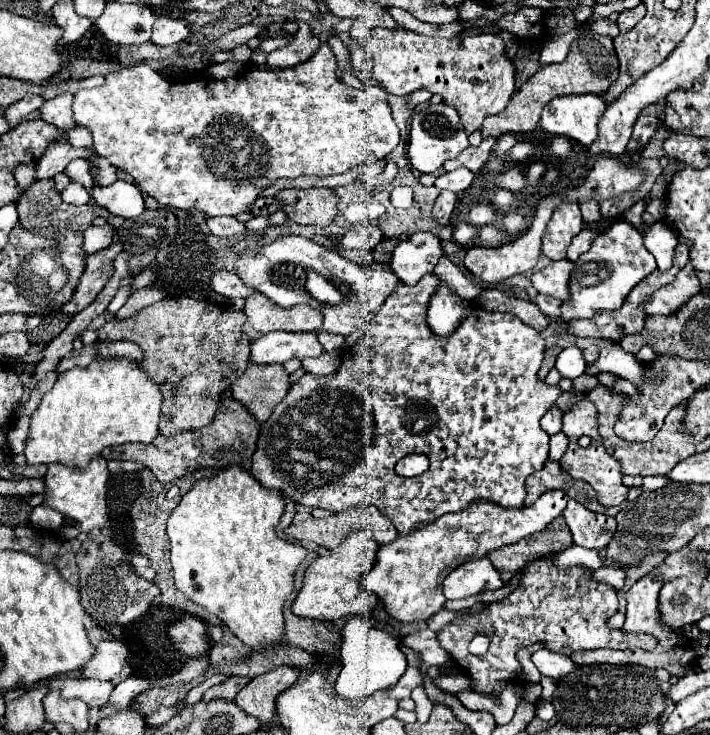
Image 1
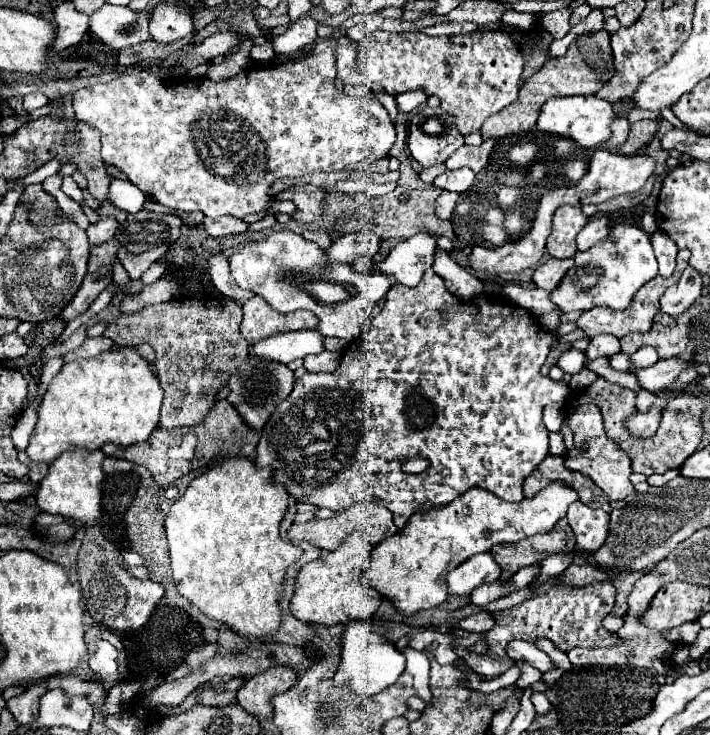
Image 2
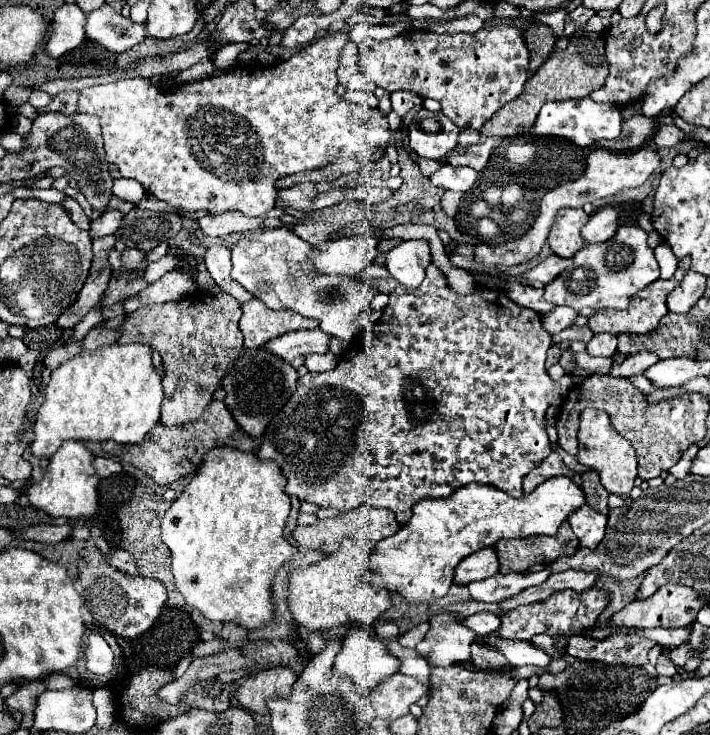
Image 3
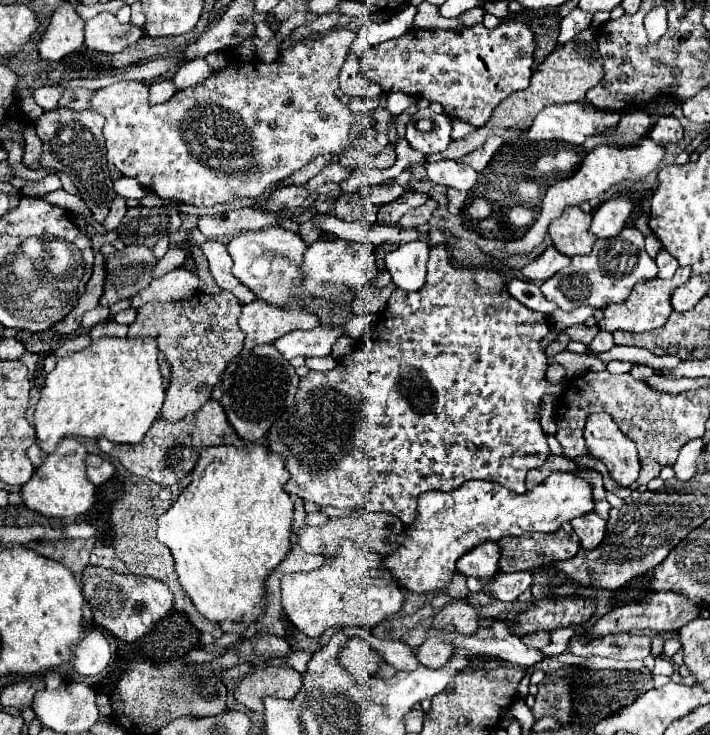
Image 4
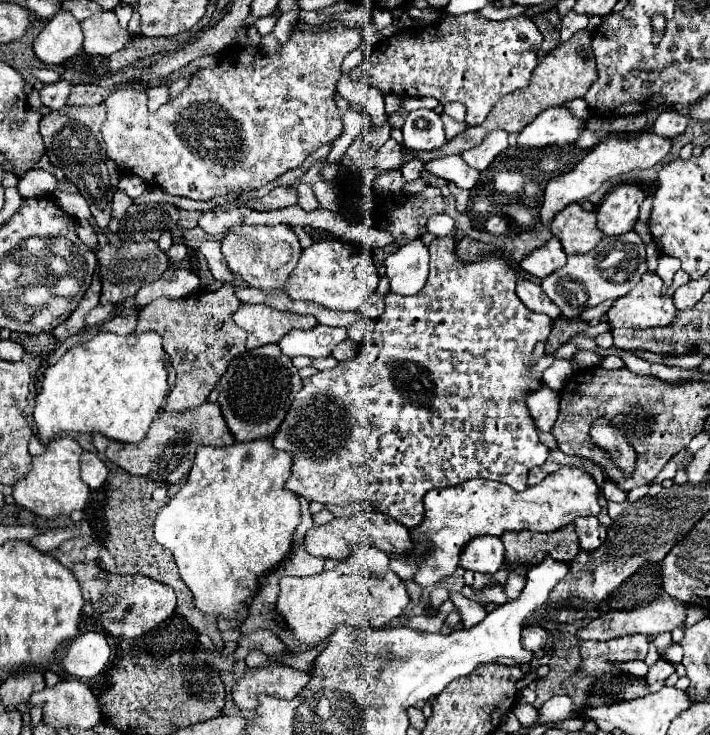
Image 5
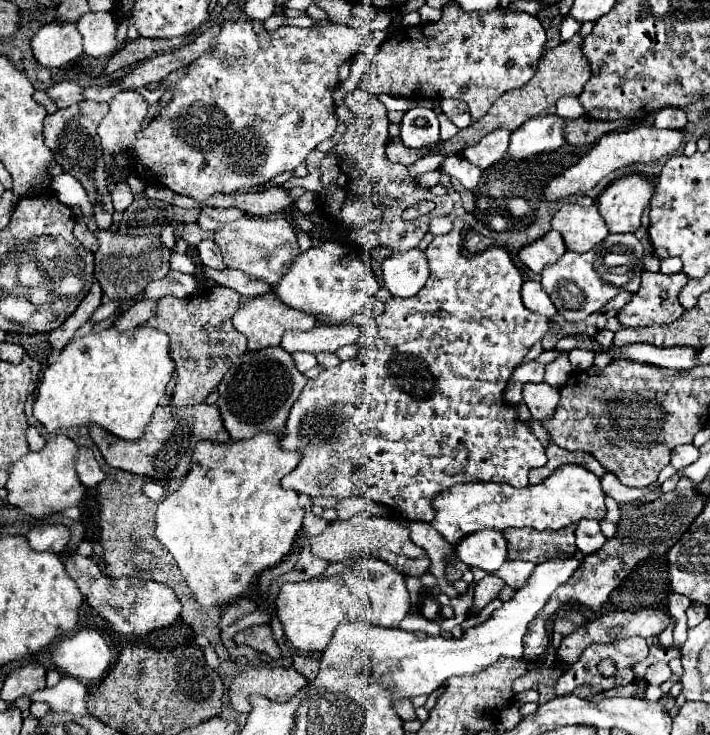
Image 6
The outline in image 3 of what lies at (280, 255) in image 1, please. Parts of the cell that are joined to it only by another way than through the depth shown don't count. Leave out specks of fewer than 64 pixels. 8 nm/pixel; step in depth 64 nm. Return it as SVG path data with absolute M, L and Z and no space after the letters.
M268 228L266 232L244 238L232 246L232 280L252 292L272 310L294 310L320 322L320 330L340 340L352 340L356 334L356 318L370 308L372 298L378 294L378 284L344 274L322 276L310 262L312 244L304 242L292 230Z

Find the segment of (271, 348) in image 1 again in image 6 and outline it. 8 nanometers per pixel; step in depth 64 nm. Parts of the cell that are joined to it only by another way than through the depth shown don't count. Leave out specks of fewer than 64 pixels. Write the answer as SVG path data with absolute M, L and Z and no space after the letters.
M352 324L344 326L314 326L308 332L288 332L284 334L280 346L294 354L294 352L336 352L340 346L355 344L360 335L359 329L354 329Z

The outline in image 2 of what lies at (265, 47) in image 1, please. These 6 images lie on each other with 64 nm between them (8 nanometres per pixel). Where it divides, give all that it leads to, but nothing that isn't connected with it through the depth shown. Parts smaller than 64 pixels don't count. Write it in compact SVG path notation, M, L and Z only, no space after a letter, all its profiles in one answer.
M304 16L298 22L294 22L286 34L270 38L270 44L274 46L276 54L286 54L302 46L308 46L314 40L316 40L316 20L312 20L310 16Z

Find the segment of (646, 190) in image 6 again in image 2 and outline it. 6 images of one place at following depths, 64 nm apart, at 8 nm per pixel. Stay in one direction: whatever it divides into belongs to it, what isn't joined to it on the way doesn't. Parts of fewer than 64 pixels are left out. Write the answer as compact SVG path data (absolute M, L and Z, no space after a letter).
M598 214L598 216L594 216L594 218L590 218L588 220L588 224L580 230L580 234L576 236L576 246L578 246L578 250L588 250L594 242L600 242L600 240L604 240L606 236L608 236L608 230L610 230L610 226L608 226L608 218L606 216L602 216L602 214Z

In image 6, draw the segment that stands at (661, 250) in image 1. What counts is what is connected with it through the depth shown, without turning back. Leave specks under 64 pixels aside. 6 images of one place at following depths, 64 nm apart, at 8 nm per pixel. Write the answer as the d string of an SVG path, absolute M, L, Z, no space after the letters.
M662 258L660 260L660 274L676 274L682 272L682 262L680 258Z

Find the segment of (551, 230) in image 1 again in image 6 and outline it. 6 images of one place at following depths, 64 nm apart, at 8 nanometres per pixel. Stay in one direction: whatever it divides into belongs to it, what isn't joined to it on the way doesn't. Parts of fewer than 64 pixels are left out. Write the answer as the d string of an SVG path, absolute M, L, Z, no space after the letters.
M562 204L552 218L552 230L560 232L566 250L588 252L608 236L608 228L598 214L596 204L584 208L580 204Z

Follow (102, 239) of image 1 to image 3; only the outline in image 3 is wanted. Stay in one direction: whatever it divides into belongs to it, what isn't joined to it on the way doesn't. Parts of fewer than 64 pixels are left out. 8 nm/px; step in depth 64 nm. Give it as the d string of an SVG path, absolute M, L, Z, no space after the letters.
M108 210L104 212L98 220L94 220L90 224L90 238L102 238L102 236L108 236L108 234L114 234L120 226L120 220L122 220L122 214L118 210Z

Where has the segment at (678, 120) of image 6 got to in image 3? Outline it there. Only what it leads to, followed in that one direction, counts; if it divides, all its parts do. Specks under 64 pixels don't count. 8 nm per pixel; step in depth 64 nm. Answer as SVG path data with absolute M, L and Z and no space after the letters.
M672 124L658 128L658 132L656 132L656 136L654 136L656 146L662 146L662 148L672 148L672 146L676 146L676 144L682 142L682 140L684 140L684 132L678 130L678 128L672 126Z

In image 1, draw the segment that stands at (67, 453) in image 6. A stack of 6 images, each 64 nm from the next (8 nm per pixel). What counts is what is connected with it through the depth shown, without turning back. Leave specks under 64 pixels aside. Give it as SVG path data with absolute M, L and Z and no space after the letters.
M102 456L94 458L94 462L84 468L66 468L62 464L50 464L48 466L48 474L44 476L46 482L46 506L56 508L58 512L62 512L64 516L72 518L78 522L82 532L90 532L94 528L108 528L108 504L106 504L106 482L110 478L106 460Z

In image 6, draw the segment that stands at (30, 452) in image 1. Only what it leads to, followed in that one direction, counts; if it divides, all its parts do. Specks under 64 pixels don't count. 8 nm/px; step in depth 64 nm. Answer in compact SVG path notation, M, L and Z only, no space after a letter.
M138 326L128 332L106 328L68 344L58 360L44 370L34 402L34 418L54 434L58 428L88 428L96 424L116 438L138 440L156 406L166 402L166 384L174 372L168 334Z

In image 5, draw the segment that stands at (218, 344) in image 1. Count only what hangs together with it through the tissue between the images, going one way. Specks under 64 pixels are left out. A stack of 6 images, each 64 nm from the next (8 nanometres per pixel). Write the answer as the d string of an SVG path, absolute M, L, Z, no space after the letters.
M222 286L218 292L196 292L182 300L160 298L140 308L136 332L156 332L162 336L162 348L176 368L176 384L168 392L164 410L170 414L198 408L206 402L208 394L216 382L226 372L230 360L246 350L246 332L238 328L232 320L234 312L240 308L232 286Z

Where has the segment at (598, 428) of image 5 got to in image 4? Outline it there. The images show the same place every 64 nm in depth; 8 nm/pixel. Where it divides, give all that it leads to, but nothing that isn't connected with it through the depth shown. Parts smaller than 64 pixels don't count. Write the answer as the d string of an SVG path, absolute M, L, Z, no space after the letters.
M590 414L586 418L584 438L586 438L588 454L606 464L610 478L618 486L630 488L638 480L640 464L638 464L636 446L632 440L620 434L612 418L610 422L604 424L600 414Z

